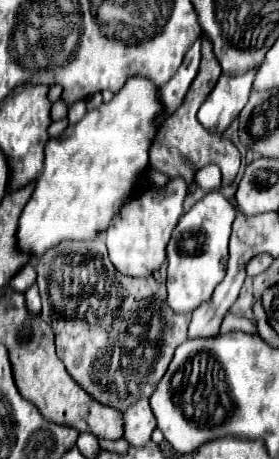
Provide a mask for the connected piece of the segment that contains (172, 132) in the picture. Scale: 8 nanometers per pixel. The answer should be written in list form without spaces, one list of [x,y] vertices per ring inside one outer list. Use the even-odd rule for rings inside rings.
[[[201,36],[201,66],[199,66],[199,74],[191,82],[191,88],[185,94],[183,104],[175,110],[175,114],[171,114],[163,122],[163,126],[157,130],[157,134],[153,138],[153,144],[149,148],[149,158],[151,158],[151,168],[153,170],[159,170],[161,174],[165,174],[169,178],[183,176],[191,184],[193,182],[193,170],[209,166],[209,164],[215,164],[215,166],[221,168],[221,174],[223,174],[221,186],[229,186],[235,180],[237,170],[239,170],[239,150],[229,140],[223,140],[219,134],[207,132],[197,120],[197,110],[201,108],[203,100],[209,96],[209,92],[217,84],[219,76],[221,76],[221,66],[219,66],[219,60],[215,58],[211,40]]]

